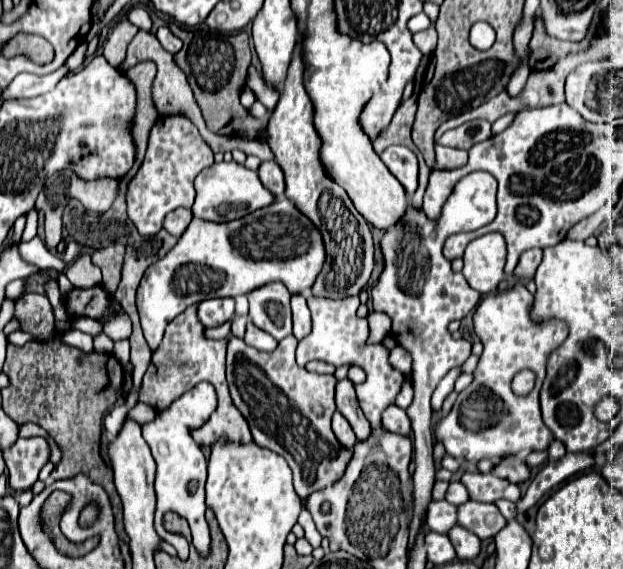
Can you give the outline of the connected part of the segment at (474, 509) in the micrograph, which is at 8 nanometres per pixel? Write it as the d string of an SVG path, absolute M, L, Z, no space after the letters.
M468 501L458 507L458 523L476 533L480 539L490 539L507 524L507 520L494 503Z

